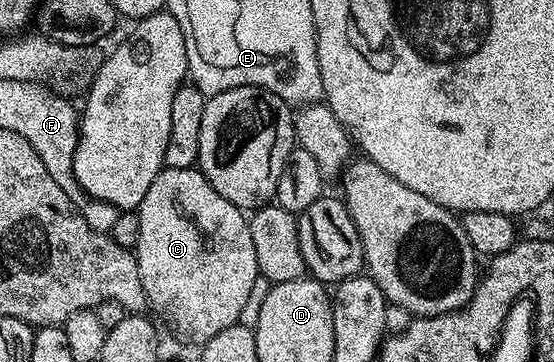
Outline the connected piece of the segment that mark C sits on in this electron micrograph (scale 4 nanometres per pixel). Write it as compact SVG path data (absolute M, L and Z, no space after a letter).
M165 167L154 183L150 183L150 191L146 191L142 199L138 216L138 243L134 252L144 294L153 309L151 312L161 313L178 336L197 343L214 339L218 331L226 331L226 327L237 324L242 307L246 307L246 299L250 299L254 279L261 276L245 210L230 203L230 199L222 199L199 168Z

